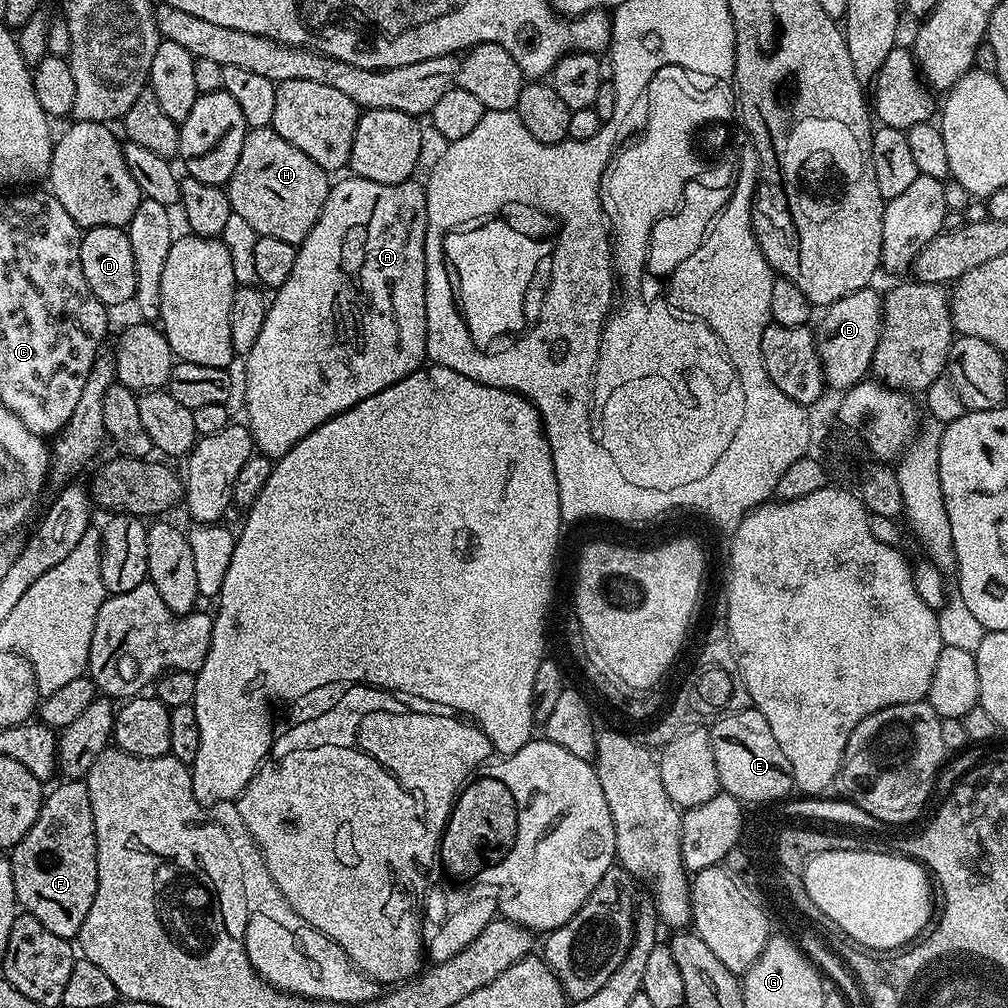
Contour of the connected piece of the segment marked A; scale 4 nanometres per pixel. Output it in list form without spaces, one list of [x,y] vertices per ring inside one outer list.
[[[349,175],[348,180],[340,180],[331,185],[328,197],[322,206],[322,214],[318,214],[318,222],[306,234],[300,243],[294,258],[294,270],[290,270],[290,278],[275,289],[271,297],[266,322],[262,322],[262,331],[254,341],[254,350],[250,350],[244,364],[244,400],[248,403],[248,420],[246,426],[252,432],[252,443],[255,451],[268,456],[273,462],[285,456],[297,442],[306,438],[322,422],[358,406],[362,398],[370,398],[386,386],[394,386],[394,382],[402,382],[410,374],[414,374],[425,363],[428,354],[428,331],[426,330],[426,194],[425,185],[419,179],[403,180],[397,184],[370,182],[361,176]]]

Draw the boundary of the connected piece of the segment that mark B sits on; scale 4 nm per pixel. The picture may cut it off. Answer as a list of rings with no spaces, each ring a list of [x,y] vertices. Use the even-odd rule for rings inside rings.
[[[869,286],[854,290],[854,294],[846,294],[846,298],[827,305],[820,325],[815,325],[816,349],[824,371],[824,383],[829,389],[850,389],[869,375],[881,330],[882,296],[874,289]]]

